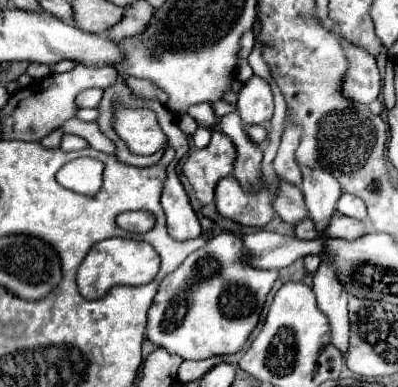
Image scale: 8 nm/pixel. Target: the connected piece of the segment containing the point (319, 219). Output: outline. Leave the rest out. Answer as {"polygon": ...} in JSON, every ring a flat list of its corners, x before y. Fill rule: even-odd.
{"polygon":[[302,166,302,176,304,176,302,192,306,198,310,218,318,228,318,238,328,240,326,224,330,224,330,216,336,212,336,202,342,194,342,188,338,180,330,176,330,172,324,172,320,168,312,170]]}

